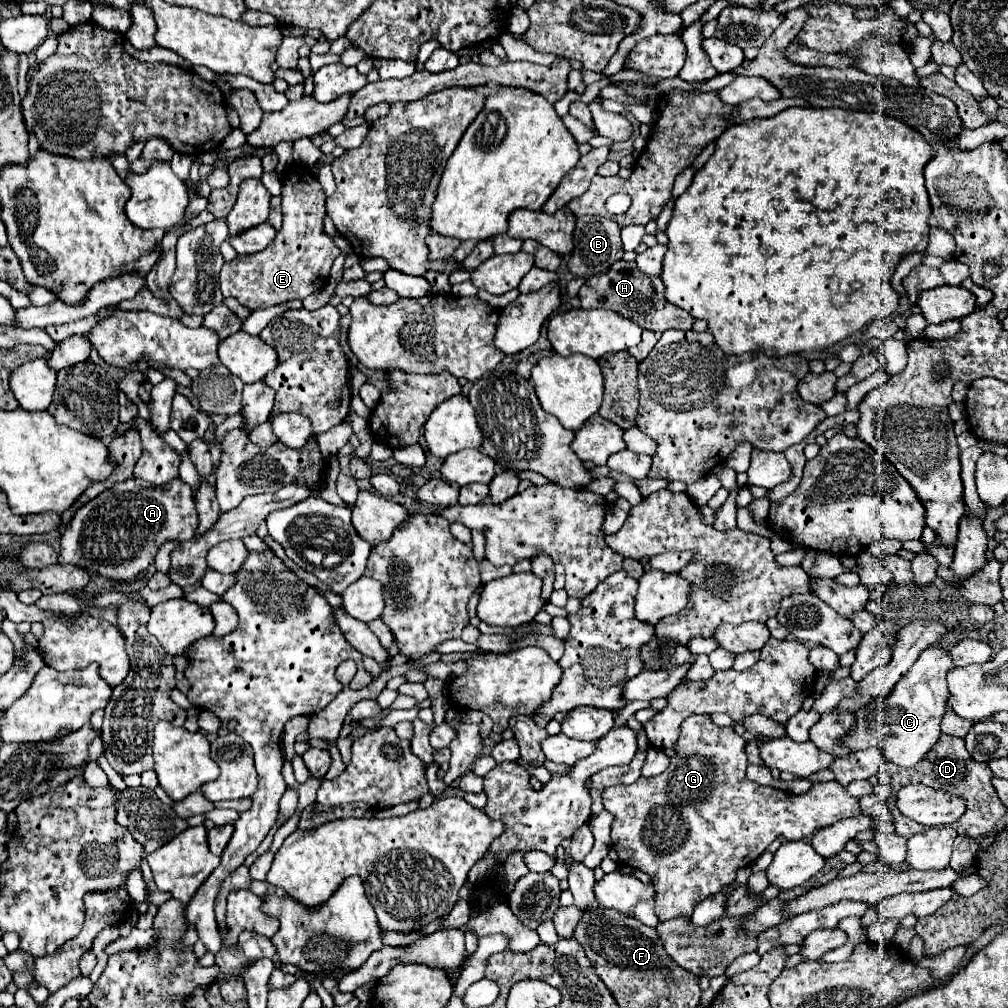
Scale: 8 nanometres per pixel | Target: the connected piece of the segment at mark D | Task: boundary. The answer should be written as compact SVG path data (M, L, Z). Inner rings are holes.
M941 734L939 738L939 744L935 744L927 756L917 764L913 766L911 770L903 770L898 768L895 764L884 762L880 766L880 770L885 771L891 776L891 796L887 798L887 804L891 808L891 812L895 812L895 798L897 798L897 792L907 786L909 782L917 782L917 784L925 784L929 788L935 788L935 790L943 790L943 792L949 792L949 794L955 794L959 798L965 800L967 808L965 808L965 814L955 822L951 824L951 828L957 830L957 834L965 834L969 838L983 838L987 832L991 832L997 822L1007 814L1007 810L1003 808L993 784L991 784L991 768L987 762L977 762L969 756L969 752L965 750L963 746L963 740L961 738L955 738L955 736L947 736L947 734Z

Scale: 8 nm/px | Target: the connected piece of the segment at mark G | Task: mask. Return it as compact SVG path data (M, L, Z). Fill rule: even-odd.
M695 714L695 716L689 716L683 724L681 724L681 730L679 730L679 740L677 740L677 754L669 758L669 766L665 772L661 772L659 776L655 778L639 778L635 784L631 786L615 786L615 788L607 788L607 792L603 792L603 806L605 810L609 810L613 814L613 824L611 824L611 840L613 840L613 848L619 856L619 860L627 866L633 866L637 870L643 870L647 874L651 874L653 878L653 884L655 884L655 892L657 892L657 902L655 902L655 912L659 916L661 922L665 920L671 920L671 918L677 918L677 916L683 916L683 918L691 918L693 914L693 908L703 902L705 898L709 898L711 894L717 894L725 884L733 882L735 878L735 872L739 868L745 868L745 866L751 866L765 850L767 846L779 838L779 840L803 840L805 836L811 836L813 832L817 832L819 828L823 826L829 826L841 818L849 818L849 816L859 816L861 814L861 808L859 808L859 798L855 796L849 796L845 786L839 784L839 782L815 782L811 786L809 792L805 794L789 794L789 792L783 792L783 790L775 790L775 788L767 788L767 786L759 786L755 782L751 782L747 776L745 776L745 768L747 768L749 760L747 760L747 754L745 754L745 738L739 736L735 732L733 726L729 728L721 728L717 724L713 724L713 720L707 716L707 714Z

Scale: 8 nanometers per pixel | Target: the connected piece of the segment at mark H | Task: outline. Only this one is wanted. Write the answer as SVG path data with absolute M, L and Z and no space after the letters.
M625 260L615 262L605 274L595 274L587 278L587 282L579 290L579 302L581 302L581 308L615 310L621 316L635 320L641 328L657 334L665 330L691 330L695 322L695 318L689 312L673 306L665 298L665 286L659 276L655 278L647 276L637 268L635 262L625 262Z

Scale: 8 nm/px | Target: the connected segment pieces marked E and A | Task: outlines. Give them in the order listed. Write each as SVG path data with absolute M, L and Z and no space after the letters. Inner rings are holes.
M301 164L289 166L291 172L283 180L283 226L265 250L249 256L237 256L225 262L221 268L221 292L223 296L237 298L249 310L269 308L287 300L303 300L313 292L319 292L327 280L333 260L339 256L335 240L323 230L325 196L317 176Z
M141 478L113 484L107 492L83 504L61 536L61 564L75 564L115 580L133 580L153 562L165 540L191 540L199 518L191 486L175 478L161 488Z

